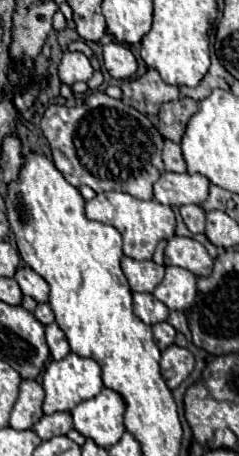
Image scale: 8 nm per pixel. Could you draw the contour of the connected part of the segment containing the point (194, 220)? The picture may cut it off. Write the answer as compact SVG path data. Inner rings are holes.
M189 204L189 206L181 206L181 216L185 226L193 232L193 234L203 234L205 232L205 212L201 206Z

